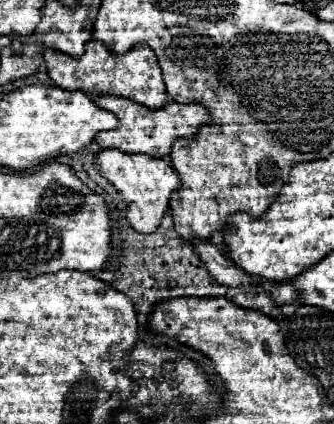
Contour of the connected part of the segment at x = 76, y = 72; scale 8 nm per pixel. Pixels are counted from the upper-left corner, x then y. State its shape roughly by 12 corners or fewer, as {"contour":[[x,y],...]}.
{"contour":[[86,42],[80,58],[46,48],[52,82],[112,94],[148,108],[166,104],[156,54]]}

